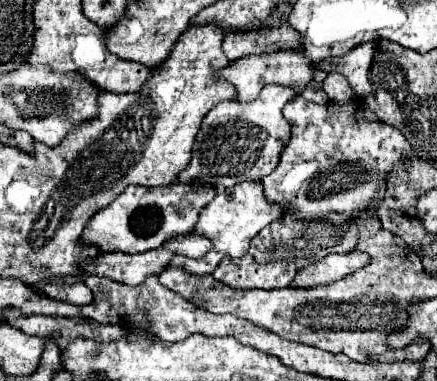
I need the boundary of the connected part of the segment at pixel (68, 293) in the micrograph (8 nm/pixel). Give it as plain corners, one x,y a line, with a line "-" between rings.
78,280
78,284
46,284
42,292
54,300
66,300
76,306
86,306
94,300
90,288
86,288
82,280

